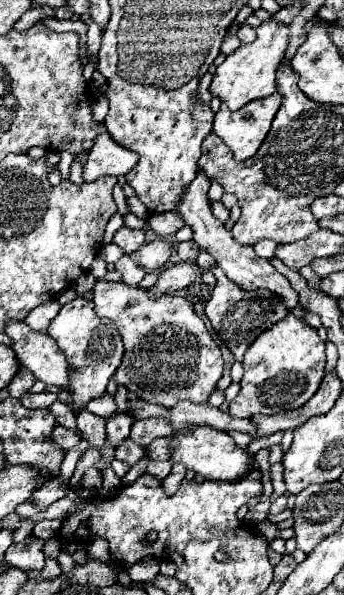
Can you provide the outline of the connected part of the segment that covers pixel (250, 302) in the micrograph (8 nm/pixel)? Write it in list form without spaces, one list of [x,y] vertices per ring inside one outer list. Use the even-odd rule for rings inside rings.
[[[212,267],[210,269],[214,273],[214,277],[218,279],[214,291],[212,291],[212,297],[206,305],[206,317],[210,319],[216,335],[224,341],[224,345],[232,351],[234,359],[236,361],[242,361],[248,345],[264,331],[264,329],[270,329],[274,323],[278,323],[286,313],[288,309],[284,307],[284,303],[280,301],[280,297],[276,297],[274,293],[268,293],[268,291],[244,291],[240,289],[238,285],[234,285],[220,267]]]

